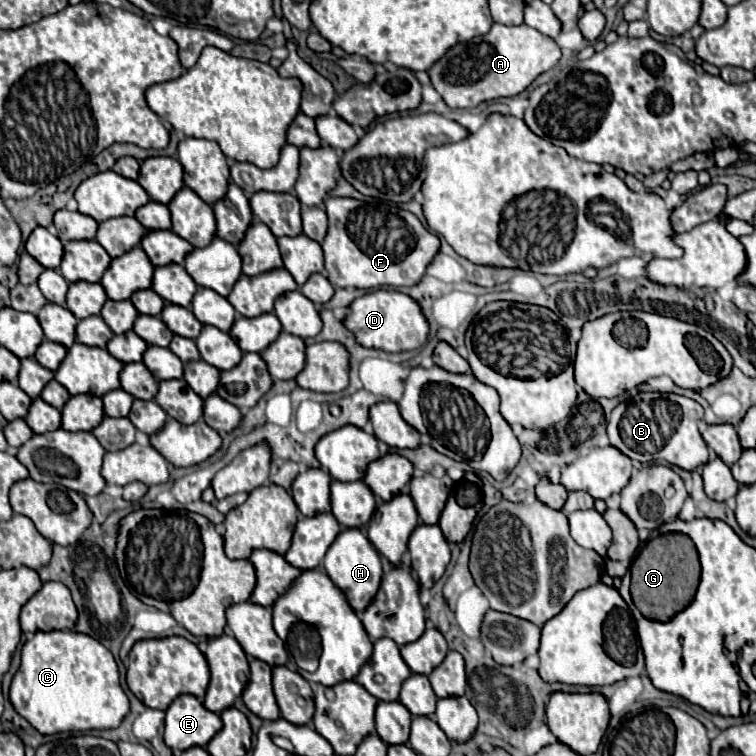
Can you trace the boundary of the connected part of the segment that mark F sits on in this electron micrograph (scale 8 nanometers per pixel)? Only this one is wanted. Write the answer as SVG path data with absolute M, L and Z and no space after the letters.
M327 197L325 211L329 217L329 229L321 247L325 253L327 279L335 287L373 289L373 287L415 285L419 283L427 265L439 251L439 237L427 231L413 213L399 209L393 203L365 203L365 201L347 199L347 197Z

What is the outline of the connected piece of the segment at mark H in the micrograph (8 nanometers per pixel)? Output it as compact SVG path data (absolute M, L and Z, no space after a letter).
M343 529L333 545L329 547L325 559L323 559L323 569L327 575L333 579L333 583L343 589L347 595L349 605L361 613L367 609L367 605L373 601L379 585L381 585L381 555L377 549L367 541L367 535L361 529Z

